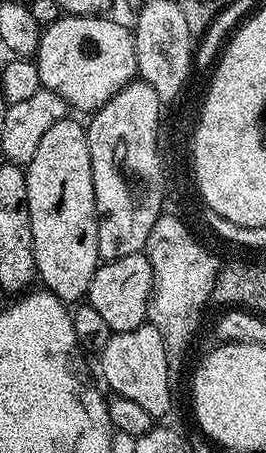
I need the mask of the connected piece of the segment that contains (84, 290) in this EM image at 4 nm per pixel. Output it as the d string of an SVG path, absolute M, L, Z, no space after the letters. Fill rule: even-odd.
M73 117L60 119L47 133L43 133L43 141L39 141L39 149L35 149L35 157L27 165L25 172L27 177L27 209L31 213L31 237L35 245L35 265L37 266L37 279L42 283L44 290L51 292L55 297L59 297L66 305L76 304L84 300L89 294L91 277L95 277L101 254L99 253L99 237L97 236L97 206L95 205L95 185L93 184L93 174L91 173L91 153L89 152L89 136L86 128L81 127L73 120Z

